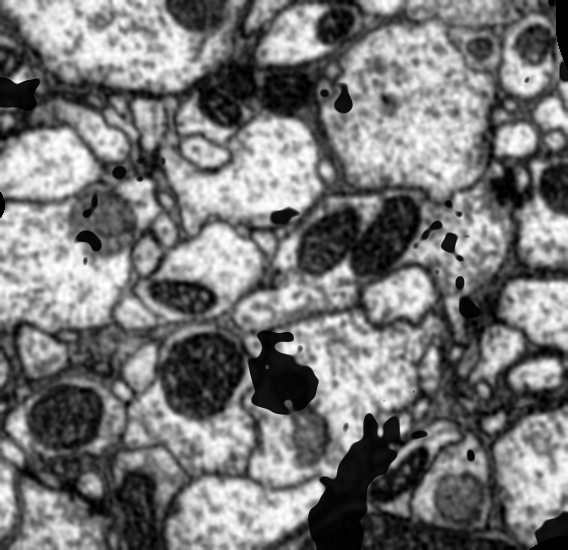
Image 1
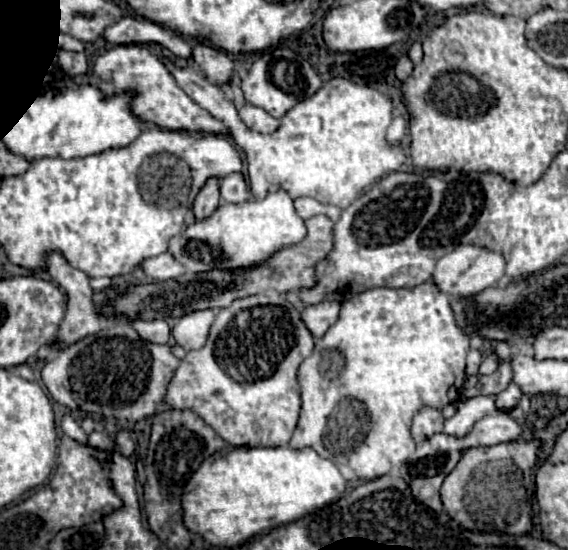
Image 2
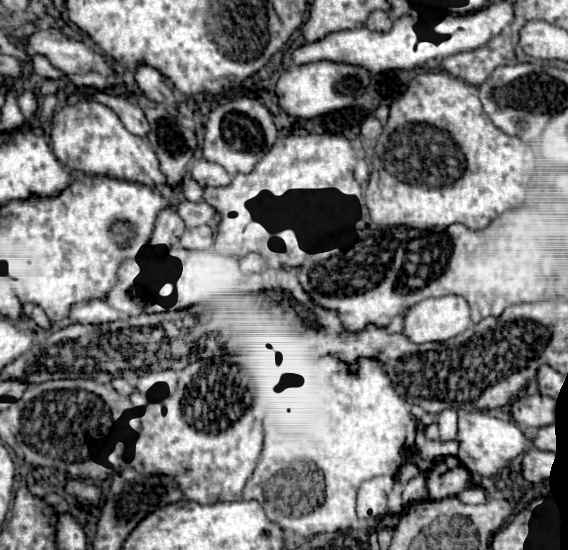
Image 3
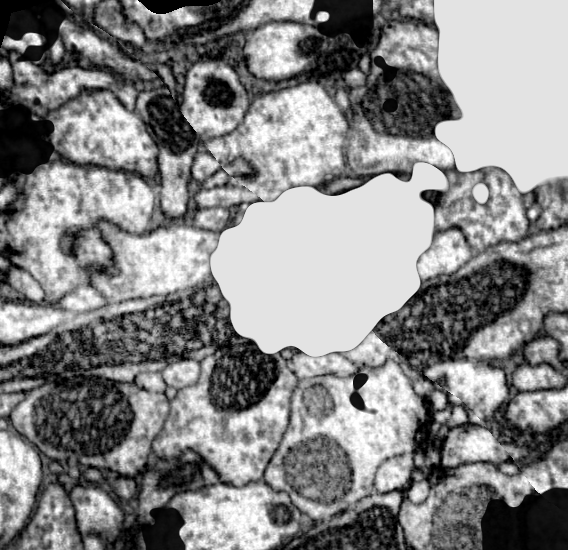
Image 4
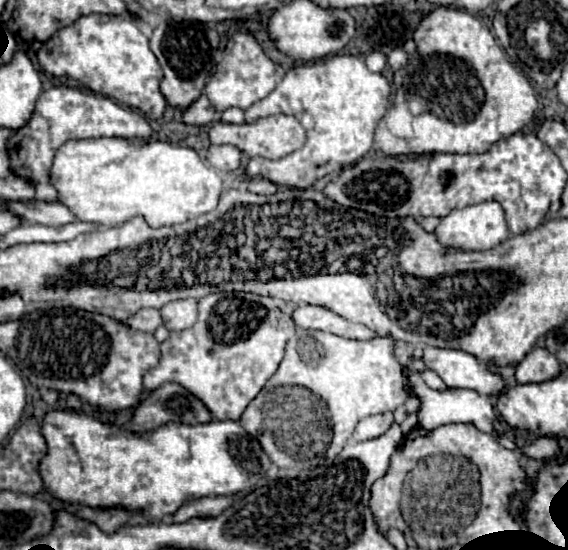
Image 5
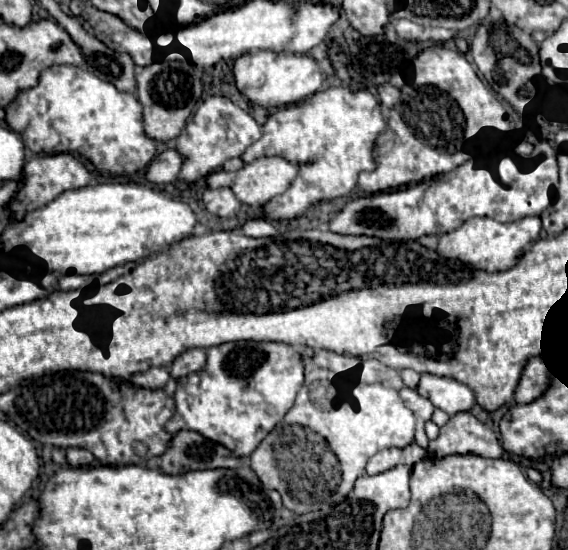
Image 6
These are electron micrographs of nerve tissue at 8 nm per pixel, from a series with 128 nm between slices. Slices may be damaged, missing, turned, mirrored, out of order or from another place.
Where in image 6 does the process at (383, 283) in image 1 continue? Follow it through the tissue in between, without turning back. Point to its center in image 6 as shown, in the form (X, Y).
(485, 244)

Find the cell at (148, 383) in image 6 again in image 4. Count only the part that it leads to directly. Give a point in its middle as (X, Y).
(153, 382)

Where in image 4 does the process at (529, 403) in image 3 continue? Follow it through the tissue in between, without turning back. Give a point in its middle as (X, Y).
(543, 350)

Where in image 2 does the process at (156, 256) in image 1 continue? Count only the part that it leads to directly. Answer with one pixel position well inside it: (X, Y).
(207, 202)

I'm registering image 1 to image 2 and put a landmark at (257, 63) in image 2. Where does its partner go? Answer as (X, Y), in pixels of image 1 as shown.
(185, 95)

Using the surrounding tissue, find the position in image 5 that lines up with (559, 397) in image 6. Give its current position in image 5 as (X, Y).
(554, 379)

